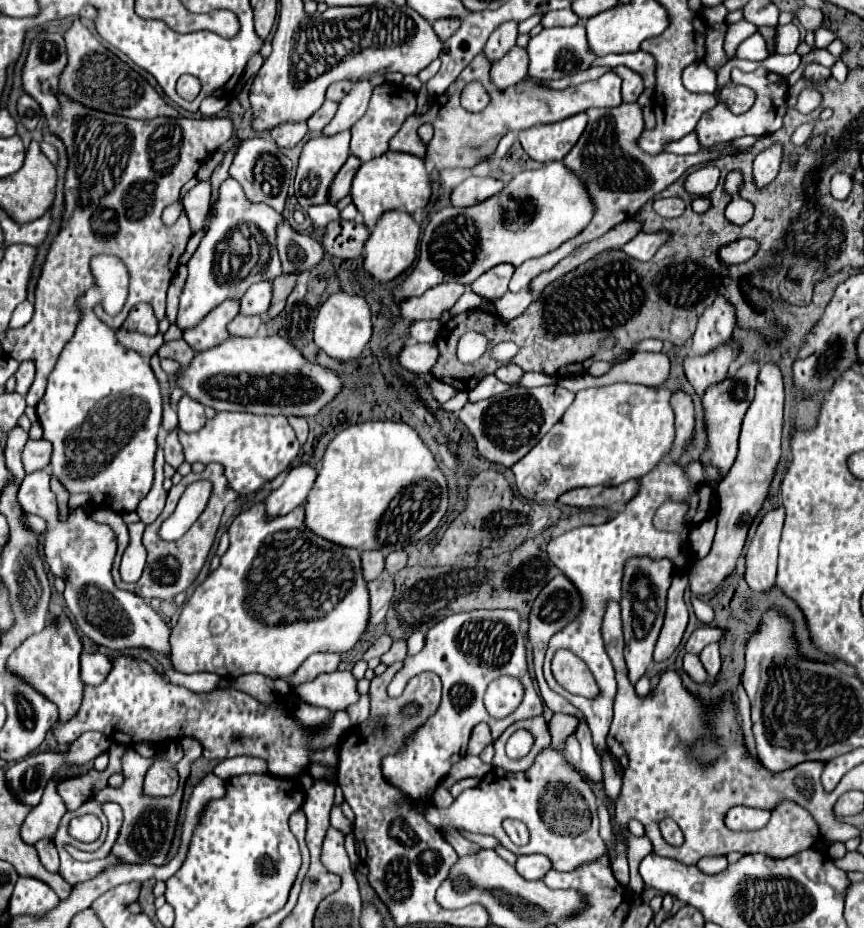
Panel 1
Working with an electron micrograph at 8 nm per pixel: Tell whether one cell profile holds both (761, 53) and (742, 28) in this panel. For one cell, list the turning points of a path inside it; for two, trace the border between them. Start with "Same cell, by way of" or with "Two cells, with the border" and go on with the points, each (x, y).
Two cells, with the border (736, 58), (738, 45), (758, 31)

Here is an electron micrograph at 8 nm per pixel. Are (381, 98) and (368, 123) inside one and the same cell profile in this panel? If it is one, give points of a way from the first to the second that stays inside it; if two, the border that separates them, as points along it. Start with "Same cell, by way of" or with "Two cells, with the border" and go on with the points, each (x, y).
Same cell, by way of (373, 127)

